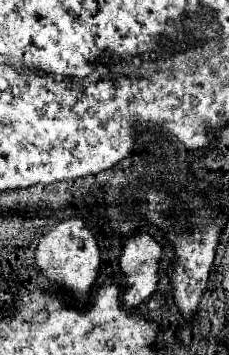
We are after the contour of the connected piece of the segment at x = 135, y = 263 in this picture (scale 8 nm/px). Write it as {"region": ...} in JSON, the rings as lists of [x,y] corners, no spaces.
{"region":[[[138,234],[126,240],[120,256],[120,268],[126,278],[126,306],[138,306],[156,290],[160,280],[162,250],[162,244],[150,234]]]}

